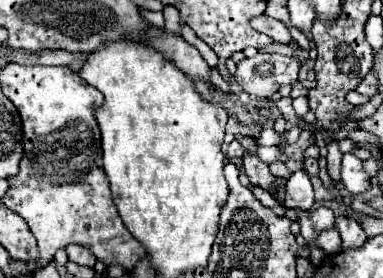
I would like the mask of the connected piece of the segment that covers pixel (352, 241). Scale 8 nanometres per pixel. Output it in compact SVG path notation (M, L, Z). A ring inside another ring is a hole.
M337 214L335 216L335 226L343 238L343 248L349 250L349 248L359 248L361 244L365 244L367 236L363 232L363 228L359 226L359 222L355 222L353 218L347 218L343 214Z

